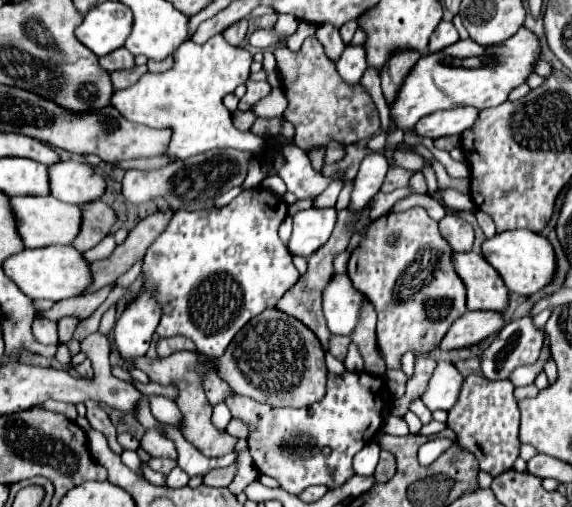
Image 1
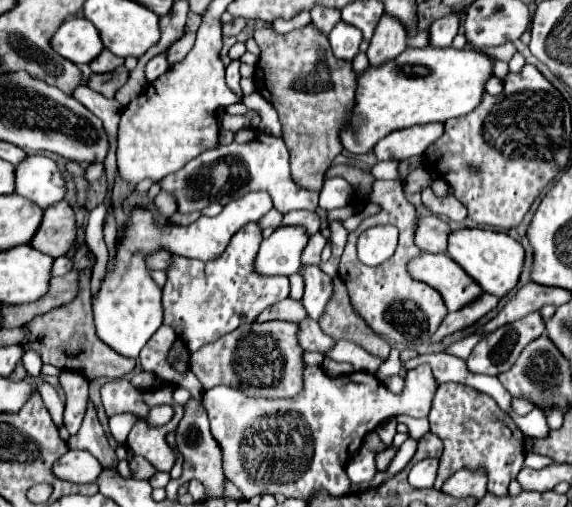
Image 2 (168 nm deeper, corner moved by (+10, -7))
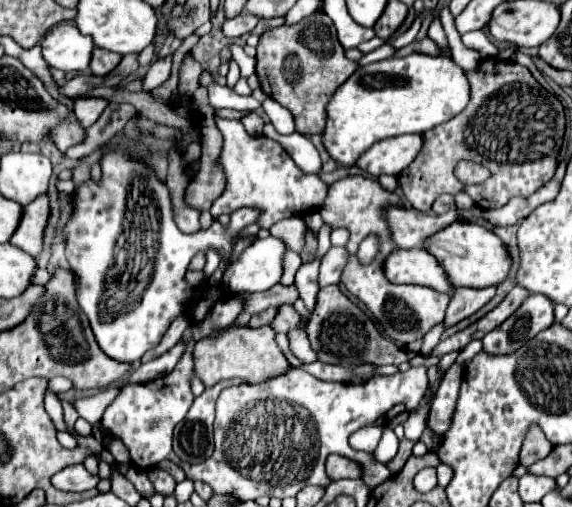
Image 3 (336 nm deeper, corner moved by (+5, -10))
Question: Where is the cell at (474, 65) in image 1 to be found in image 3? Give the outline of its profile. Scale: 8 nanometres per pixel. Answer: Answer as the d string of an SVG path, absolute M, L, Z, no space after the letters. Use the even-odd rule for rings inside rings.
M412 52L404 58L388 58L360 66L332 96L328 104L328 124L322 134L328 154L342 166L354 166L356 160L374 144L400 134L422 134L438 124L458 116L470 102L470 82L466 72L448 56L428 56ZM378 76L386 76L388 84L380 84Z

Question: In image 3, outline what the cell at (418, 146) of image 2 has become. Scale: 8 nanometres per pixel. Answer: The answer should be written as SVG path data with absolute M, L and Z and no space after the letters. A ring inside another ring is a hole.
M402 134L394 136L390 140L376 142L368 154L362 154L362 158L356 162L362 170L366 170L372 176L380 174L400 174L422 150L422 134Z

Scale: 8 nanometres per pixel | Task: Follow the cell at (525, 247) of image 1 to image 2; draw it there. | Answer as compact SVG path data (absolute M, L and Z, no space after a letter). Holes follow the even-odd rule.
M457 229L451 231L449 235L449 243L447 243L447 255L461 265L461 269L471 275L485 293L503 297L507 295L519 281L519 273L523 267L523 257L525 251L521 247L521 243L517 243L513 237L509 237L507 233L501 231L493 231L493 229Z

